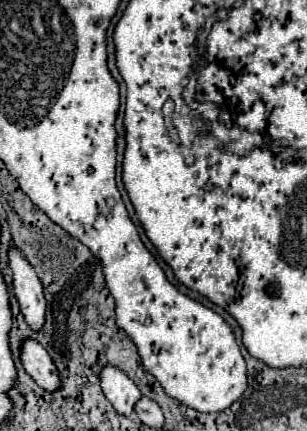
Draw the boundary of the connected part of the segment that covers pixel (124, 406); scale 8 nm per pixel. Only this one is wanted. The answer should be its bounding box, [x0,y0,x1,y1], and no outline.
[101,365,141,415]

